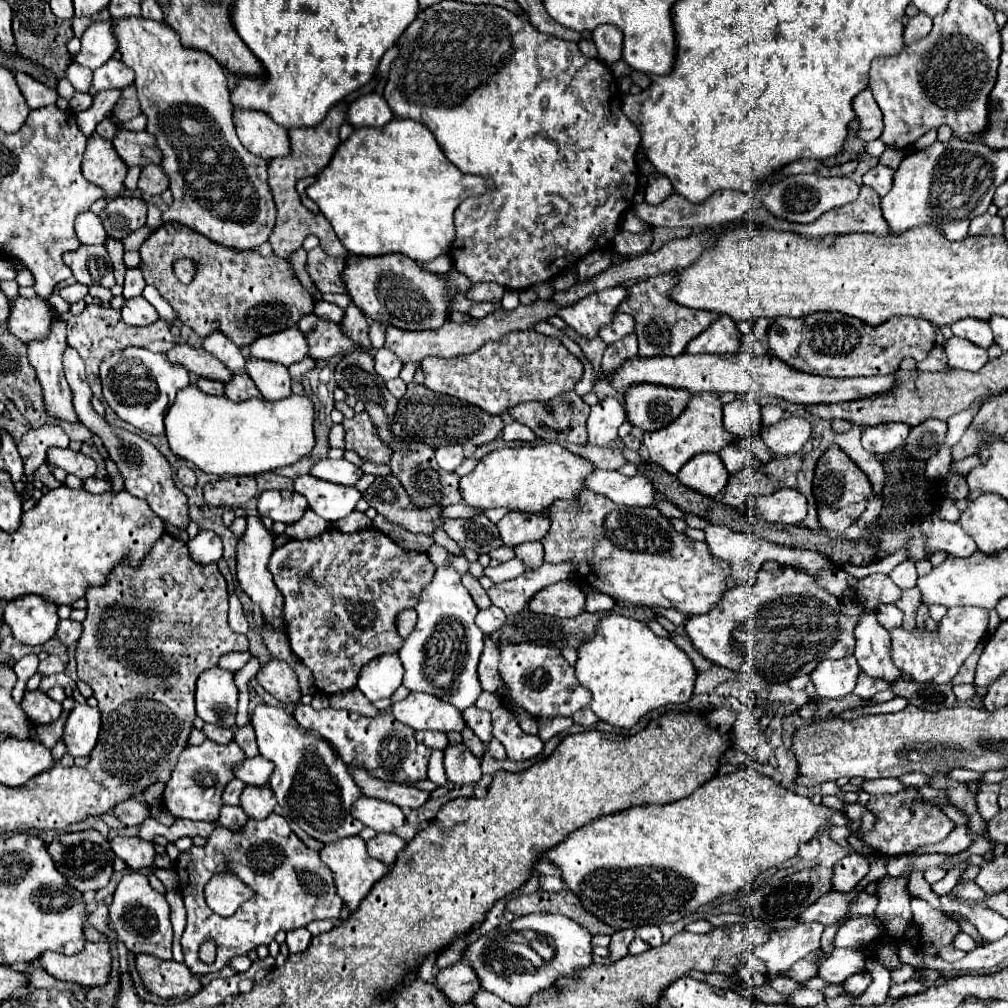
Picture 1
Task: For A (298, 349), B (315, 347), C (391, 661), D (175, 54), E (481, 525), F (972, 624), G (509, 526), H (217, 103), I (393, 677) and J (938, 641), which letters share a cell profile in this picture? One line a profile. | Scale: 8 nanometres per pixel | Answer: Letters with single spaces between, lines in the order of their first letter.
A
B
C I
D H
E
F J
G

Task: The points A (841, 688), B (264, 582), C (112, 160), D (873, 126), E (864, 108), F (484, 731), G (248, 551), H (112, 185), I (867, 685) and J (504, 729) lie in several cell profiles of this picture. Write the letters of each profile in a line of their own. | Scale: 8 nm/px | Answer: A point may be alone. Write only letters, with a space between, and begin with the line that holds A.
A
B G
C H
D E
F
I
J

